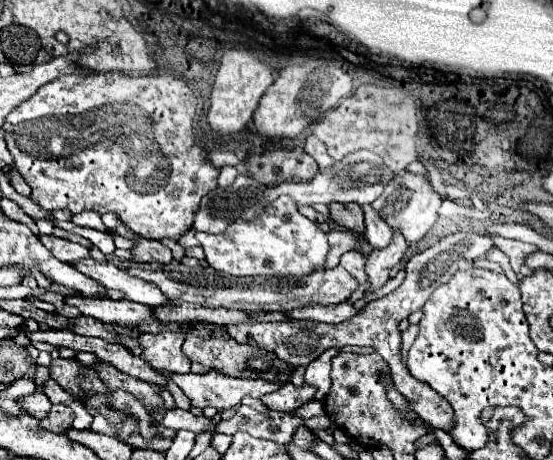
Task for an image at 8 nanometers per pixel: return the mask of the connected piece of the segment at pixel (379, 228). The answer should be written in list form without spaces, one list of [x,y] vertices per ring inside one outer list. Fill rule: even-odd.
[[[371,205],[363,207],[363,215],[365,215],[365,241],[373,249],[387,247],[391,239],[391,227],[383,221],[383,217]]]

